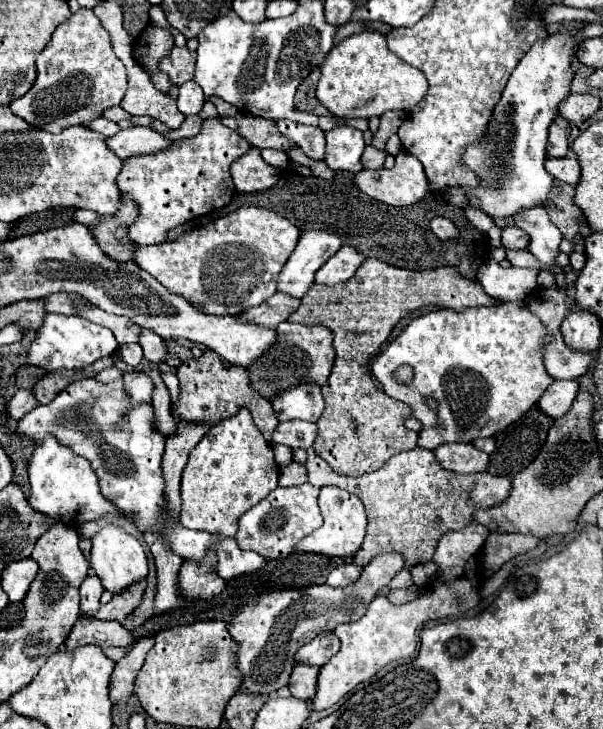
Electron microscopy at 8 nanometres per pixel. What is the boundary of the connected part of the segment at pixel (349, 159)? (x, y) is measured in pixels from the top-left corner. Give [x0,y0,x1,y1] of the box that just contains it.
[325,127,365,171]

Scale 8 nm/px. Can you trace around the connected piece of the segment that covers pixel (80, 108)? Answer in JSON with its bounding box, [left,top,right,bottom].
[11,9,127,133]

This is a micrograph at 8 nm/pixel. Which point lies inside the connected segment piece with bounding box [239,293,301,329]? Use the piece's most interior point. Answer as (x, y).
(278, 307)

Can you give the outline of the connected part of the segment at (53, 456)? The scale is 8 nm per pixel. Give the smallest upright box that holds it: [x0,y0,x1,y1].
[29,437,121,525]

